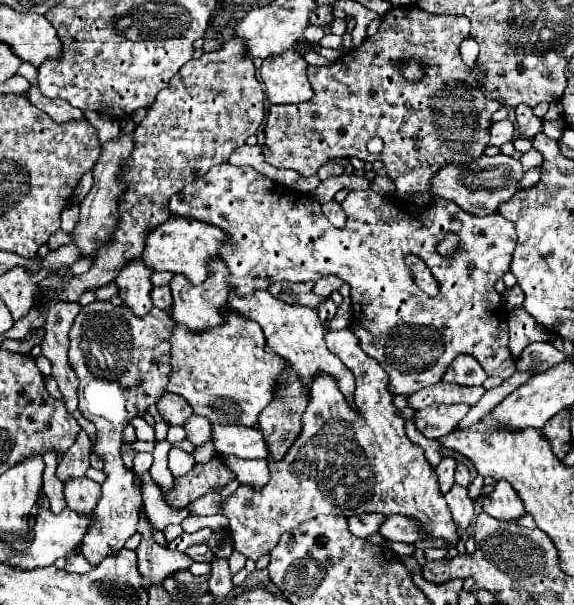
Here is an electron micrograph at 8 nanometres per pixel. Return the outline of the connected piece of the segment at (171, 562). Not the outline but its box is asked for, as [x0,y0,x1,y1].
[136,513,194,589]

